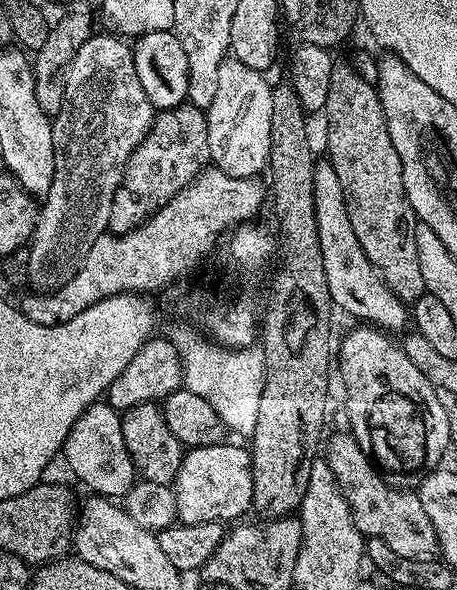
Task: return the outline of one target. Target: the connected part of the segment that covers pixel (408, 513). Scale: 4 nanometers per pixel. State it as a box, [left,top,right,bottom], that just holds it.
[324,431,439,560]

